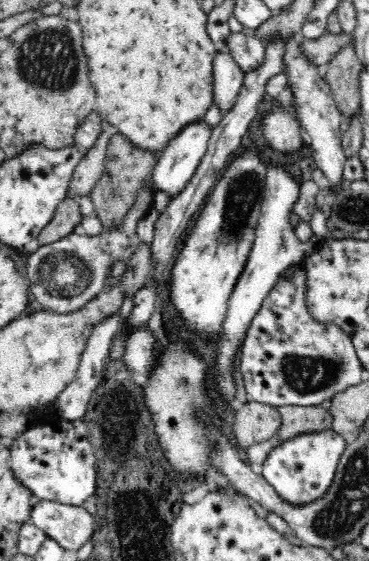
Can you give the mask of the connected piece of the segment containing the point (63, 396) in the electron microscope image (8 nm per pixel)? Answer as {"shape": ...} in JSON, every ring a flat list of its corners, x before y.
{"shape":[[118,312,102,319,88,331,85,349,81,354,81,360,74,380,71,380,70,384,67,384,66,388,58,395,58,398,52,402,52,406,60,417,69,421,83,418,94,388,96,388,100,382,102,370,104,370,104,360,109,356,111,344,113,343,115,334,119,331,120,324,122,324,122,316,120,316,120,312]]}

